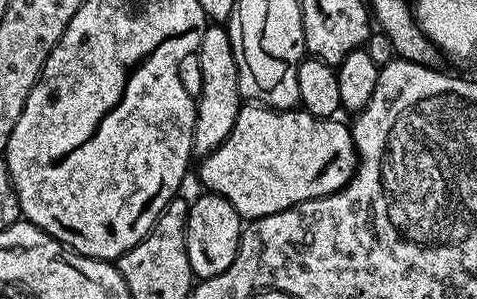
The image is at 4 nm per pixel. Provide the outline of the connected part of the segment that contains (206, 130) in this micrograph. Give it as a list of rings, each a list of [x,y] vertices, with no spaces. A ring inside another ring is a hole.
[[[209,25],[201,37],[201,45],[197,52],[199,59],[199,95],[197,91],[197,102],[195,105],[195,128],[193,129],[192,152],[196,156],[202,157],[211,154],[222,145],[225,137],[233,129],[233,121],[237,121],[237,113],[241,106],[241,96],[239,94],[239,66],[235,56],[237,47],[233,42],[233,35],[227,32],[228,28],[223,25]]]

